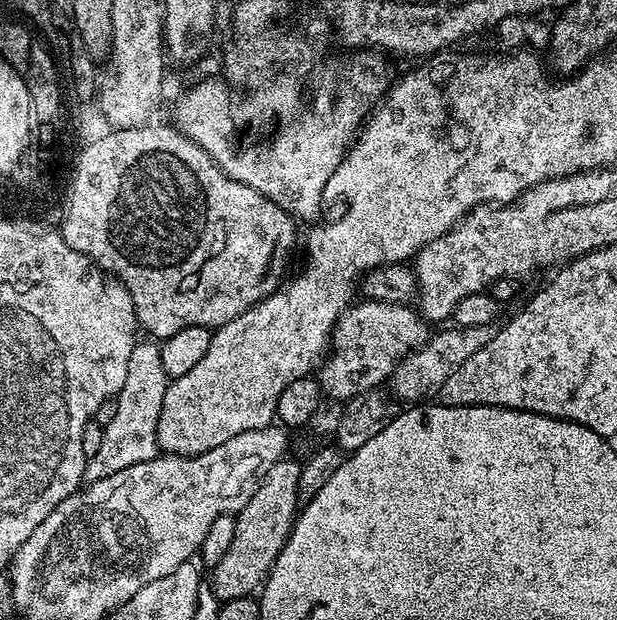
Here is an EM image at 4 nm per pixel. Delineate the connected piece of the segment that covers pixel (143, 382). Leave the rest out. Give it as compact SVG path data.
M154 340L142 341L135 341L132 348L132 357L128 359L128 376L124 376L124 388L120 388L116 399L116 413L102 428L100 448L87 457L87 483L124 472L124 468L132 468L132 464L144 464L144 460L159 457L158 421L168 379L164 364L160 364L159 343Z

